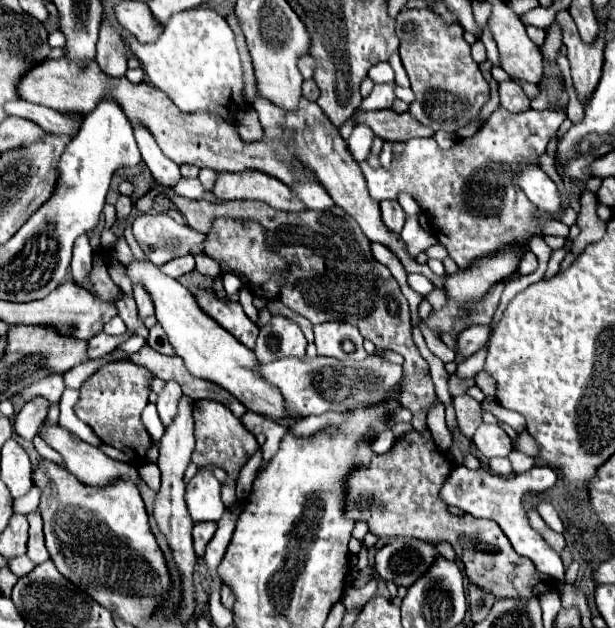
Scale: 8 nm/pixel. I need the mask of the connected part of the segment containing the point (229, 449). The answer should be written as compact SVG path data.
M197 400L195 408L193 408L193 418L195 418L195 440L197 440L197 446L193 452L193 462L197 466L215 464L229 474L229 482L223 484L223 488L221 488L223 504L229 506L229 502L237 502L235 480L237 480L239 468L253 456L253 452L259 448L259 444L257 444L255 436L243 426L243 422L227 406L219 404L215 400Z

